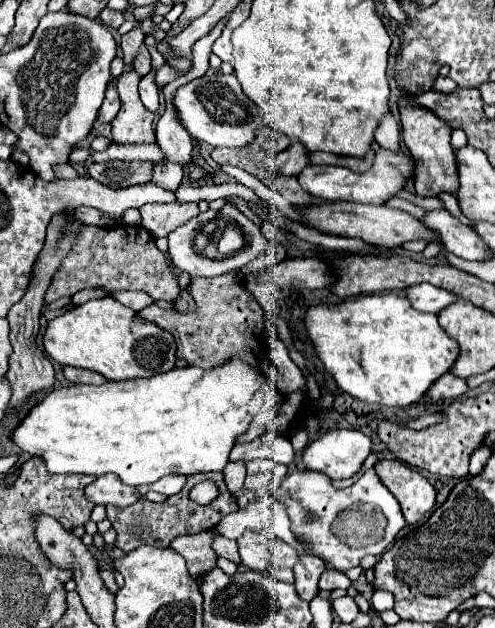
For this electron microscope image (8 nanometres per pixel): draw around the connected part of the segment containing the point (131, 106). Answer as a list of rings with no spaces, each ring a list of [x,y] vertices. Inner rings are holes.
[[[124,73],[118,77],[118,93],[120,93],[120,113],[112,121],[112,137],[118,145],[140,145],[154,143],[156,133],[152,129],[154,113],[150,113],[140,99],[138,73]]]

